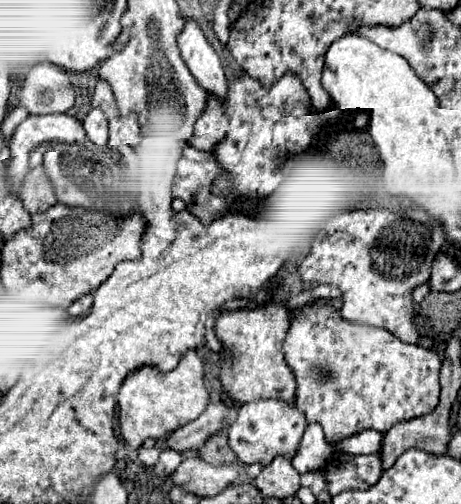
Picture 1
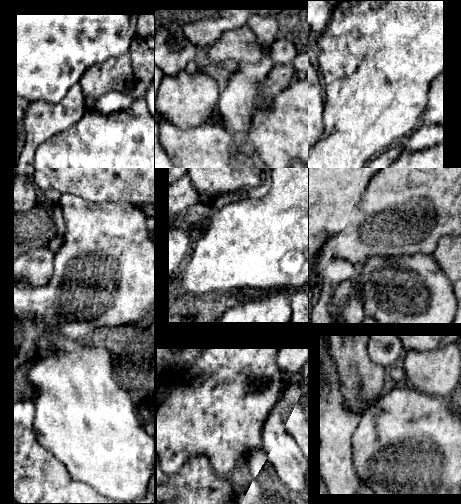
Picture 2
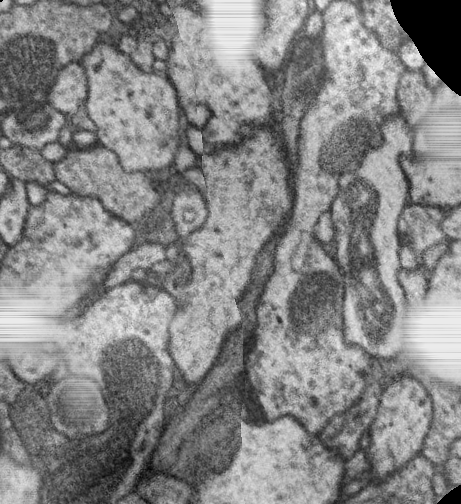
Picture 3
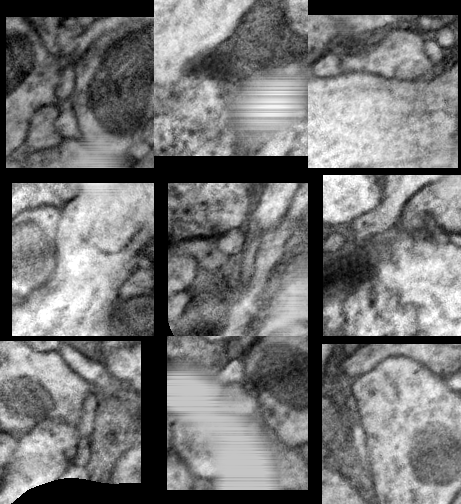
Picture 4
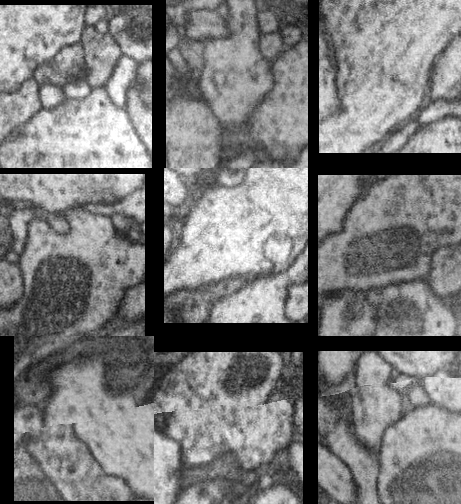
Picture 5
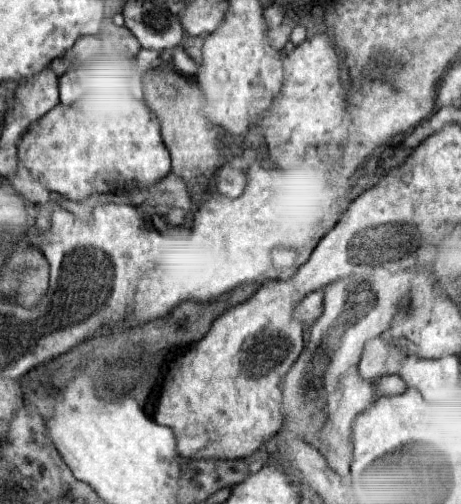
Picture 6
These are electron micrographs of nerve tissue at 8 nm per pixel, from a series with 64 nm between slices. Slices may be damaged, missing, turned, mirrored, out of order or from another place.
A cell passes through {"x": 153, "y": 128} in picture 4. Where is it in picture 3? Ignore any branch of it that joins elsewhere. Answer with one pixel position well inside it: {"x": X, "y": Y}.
{"x": 415, "y": 95}

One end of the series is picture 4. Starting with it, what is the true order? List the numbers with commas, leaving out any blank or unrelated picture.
4, 1, 2, 5, 6, 3

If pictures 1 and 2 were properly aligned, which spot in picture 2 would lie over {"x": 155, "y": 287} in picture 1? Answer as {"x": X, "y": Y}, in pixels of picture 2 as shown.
{"x": 314, "y": 208}

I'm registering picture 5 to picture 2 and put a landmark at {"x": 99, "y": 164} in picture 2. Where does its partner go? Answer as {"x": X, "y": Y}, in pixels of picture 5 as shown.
{"x": 61, "y": 155}

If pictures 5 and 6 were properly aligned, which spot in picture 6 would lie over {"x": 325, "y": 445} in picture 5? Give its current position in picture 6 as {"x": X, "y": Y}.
{"x": 300, "y": 434}

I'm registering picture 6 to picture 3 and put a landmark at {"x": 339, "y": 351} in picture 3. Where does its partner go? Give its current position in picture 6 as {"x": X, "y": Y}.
{"x": 254, "y": 407}

